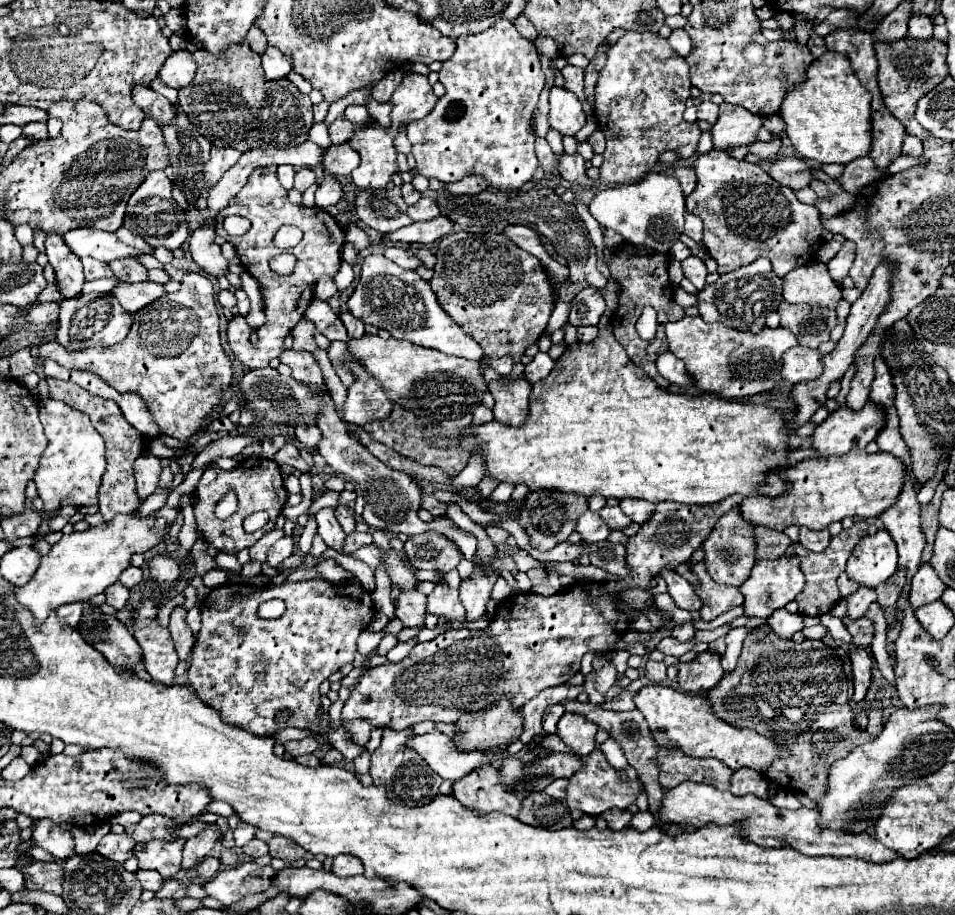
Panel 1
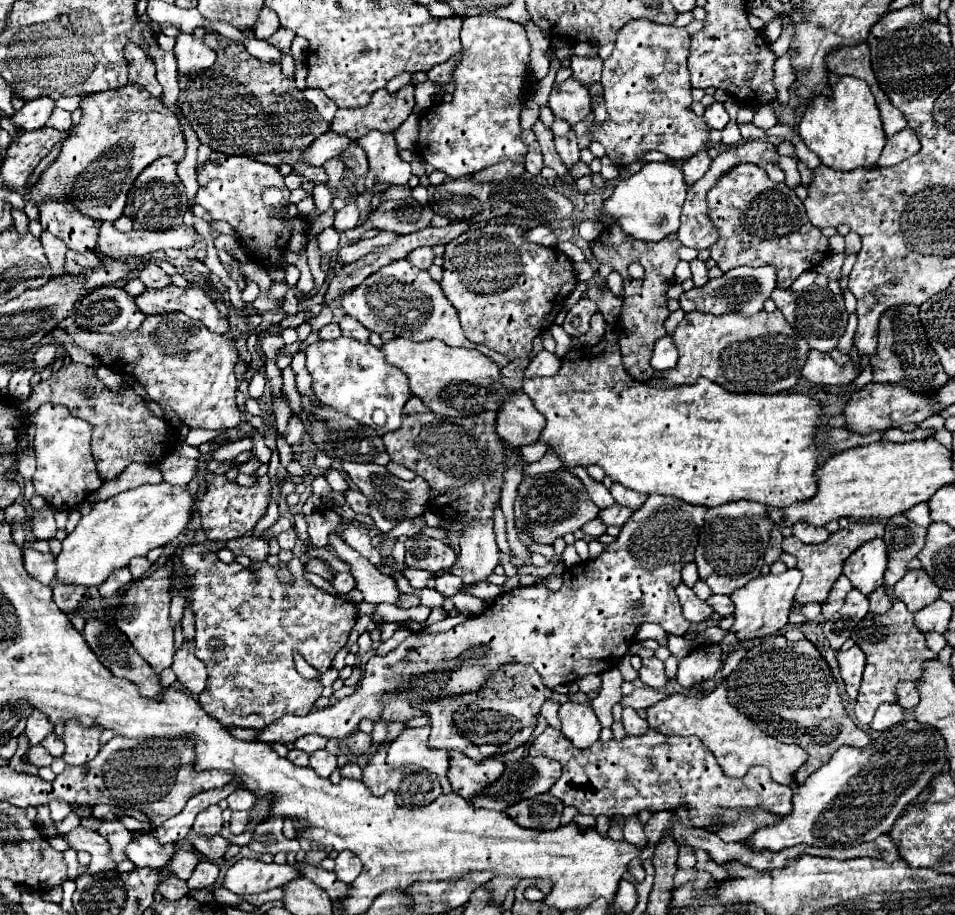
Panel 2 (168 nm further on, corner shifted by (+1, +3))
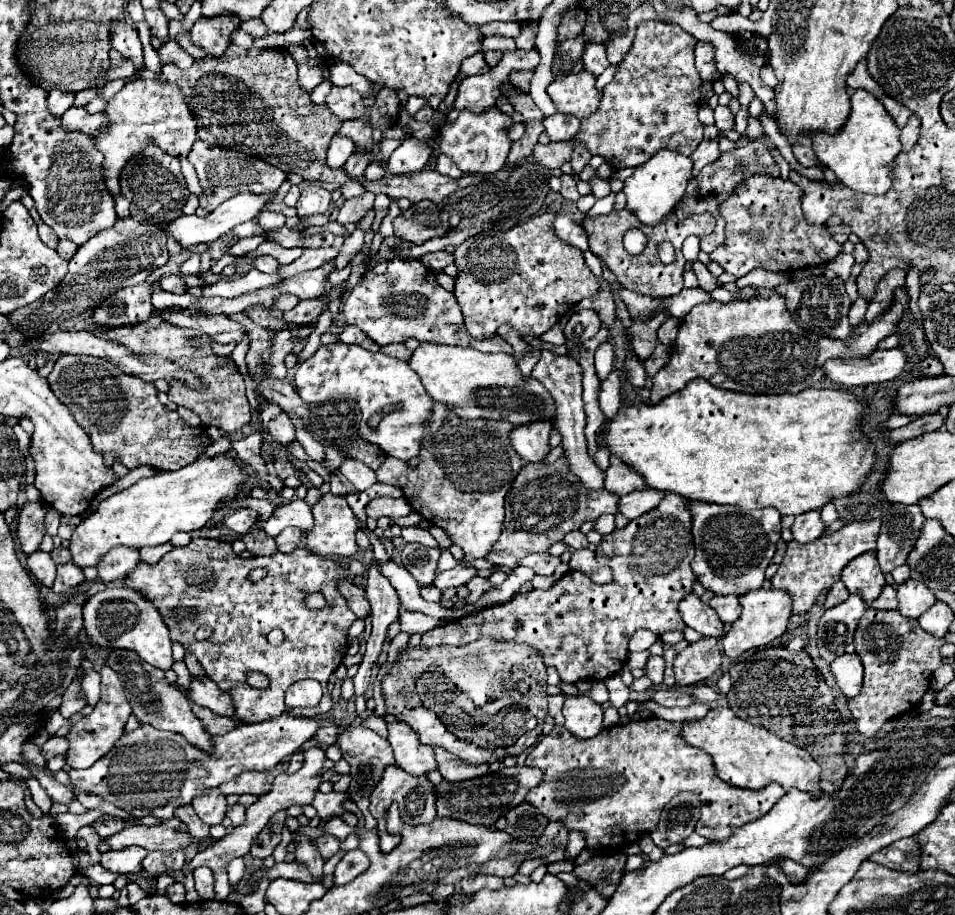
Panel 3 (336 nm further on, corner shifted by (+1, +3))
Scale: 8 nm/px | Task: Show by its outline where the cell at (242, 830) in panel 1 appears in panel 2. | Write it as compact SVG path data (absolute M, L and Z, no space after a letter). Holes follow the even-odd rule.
M234 811L232 813L232 819L230 819L230 831L234 833L234 835L240 835L244 829L246 829L246 823L248 823L248 819L246 819L246 811Z

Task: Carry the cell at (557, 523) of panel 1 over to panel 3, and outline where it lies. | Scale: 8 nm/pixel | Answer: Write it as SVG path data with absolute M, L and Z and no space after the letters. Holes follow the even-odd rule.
M564 459L556 463L528 463L516 475L506 495L506 521L500 539L486 557L492 565L516 567L518 559L528 553L544 553L550 545L564 539L566 533L580 529L584 521L594 521L602 513L618 513L618 497L610 491L586 489L576 475L570 473Z

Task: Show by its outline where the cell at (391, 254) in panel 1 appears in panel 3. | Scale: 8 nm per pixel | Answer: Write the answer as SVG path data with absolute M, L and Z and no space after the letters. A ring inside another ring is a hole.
M436 251L436 253L424 255L420 261L422 261L428 269L432 269L432 271L442 271L442 269L444 269L448 263L452 263L454 259L452 259L452 255L446 253L446 251Z

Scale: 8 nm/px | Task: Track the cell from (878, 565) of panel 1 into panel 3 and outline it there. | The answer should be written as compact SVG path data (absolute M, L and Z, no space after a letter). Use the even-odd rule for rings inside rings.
M868 551L864 555L858 555L848 563L842 571L842 581L850 593L860 595L866 603L872 603L882 587L884 587L884 575L876 563L876 553Z

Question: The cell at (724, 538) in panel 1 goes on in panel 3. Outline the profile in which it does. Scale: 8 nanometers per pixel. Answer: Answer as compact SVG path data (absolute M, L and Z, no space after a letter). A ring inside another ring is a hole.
M688 503L692 511L692 535L696 545L696 557L692 571L704 589L716 595L744 595L760 589L764 571L774 557L776 541L780 539L782 515L774 507L740 511L740 507L714 505L714 503Z

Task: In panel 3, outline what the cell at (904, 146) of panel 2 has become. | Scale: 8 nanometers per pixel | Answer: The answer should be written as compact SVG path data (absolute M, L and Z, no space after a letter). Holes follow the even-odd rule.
M916 115L910 117L910 121L906 123L906 127L900 133L900 143L902 143L902 151L908 151L912 145L916 145L918 141L918 133L920 133L920 121Z

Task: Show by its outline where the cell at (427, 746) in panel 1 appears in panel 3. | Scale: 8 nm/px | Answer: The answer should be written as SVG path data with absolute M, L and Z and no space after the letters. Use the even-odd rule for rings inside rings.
M404 723L388 725L388 743L392 745L396 765L410 775L428 775L436 769L434 749L418 741L416 731Z

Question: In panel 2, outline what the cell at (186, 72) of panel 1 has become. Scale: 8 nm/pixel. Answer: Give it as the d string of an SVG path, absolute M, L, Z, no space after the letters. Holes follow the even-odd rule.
M180 33L176 37L176 63L178 73L194 73L202 71L214 65L216 51L210 49L204 39L192 35L192 33Z

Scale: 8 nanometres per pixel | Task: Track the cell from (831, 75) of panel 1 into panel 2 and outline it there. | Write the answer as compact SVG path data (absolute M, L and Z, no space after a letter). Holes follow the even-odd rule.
M844 77L836 85L832 85L832 89L834 95L830 99L816 97L806 109L798 123L800 137L824 165L836 171L854 171L860 167L876 165L886 145L886 133L870 87L864 81Z

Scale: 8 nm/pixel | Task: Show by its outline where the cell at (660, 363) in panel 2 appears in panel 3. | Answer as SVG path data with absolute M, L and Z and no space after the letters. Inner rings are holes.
M668 319L660 329L658 329L658 341L664 343L666 347L672 347L674 339L678 333L678 319Z

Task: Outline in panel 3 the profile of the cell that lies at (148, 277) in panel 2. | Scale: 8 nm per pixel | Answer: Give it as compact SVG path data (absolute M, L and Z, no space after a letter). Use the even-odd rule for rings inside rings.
M178 275L164 277L164 279L160 279L158 285L160 285L164 291L170 291L170 293L184 293L184 291L186 291L186 283L184 283Z

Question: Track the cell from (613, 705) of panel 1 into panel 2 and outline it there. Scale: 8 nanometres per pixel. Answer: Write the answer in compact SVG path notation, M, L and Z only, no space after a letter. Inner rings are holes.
M642 687L642 689L634 689L632 695L624 697L620 703L622 707L632 707L632 709L648 709L652 705L656 705L658 701L666 699L668 693L666 691L656 691L656 689L650 689L650 687Z

